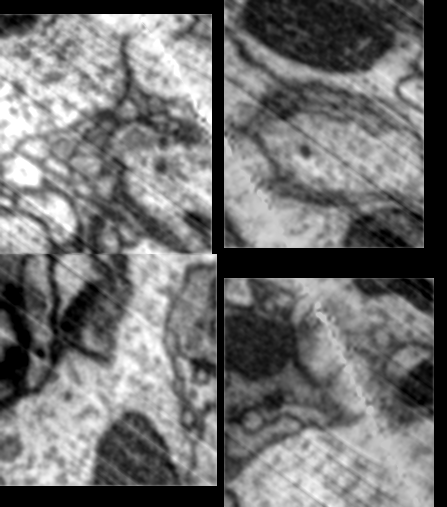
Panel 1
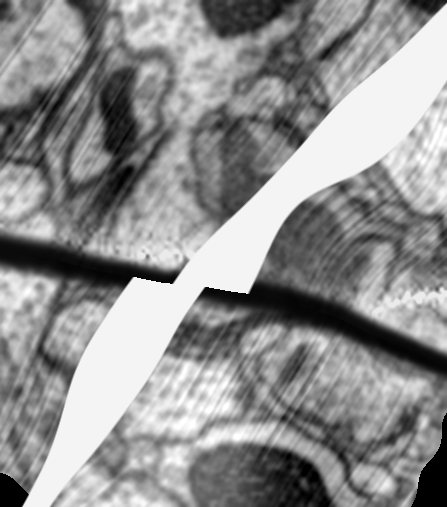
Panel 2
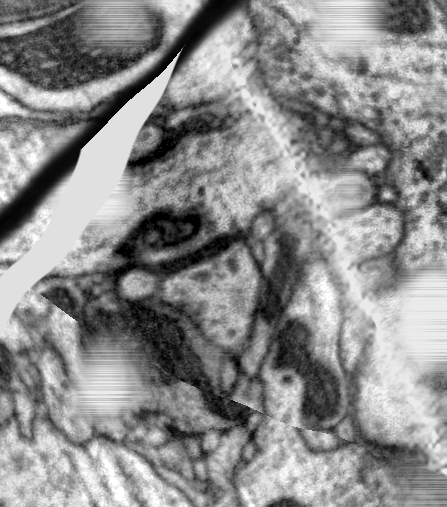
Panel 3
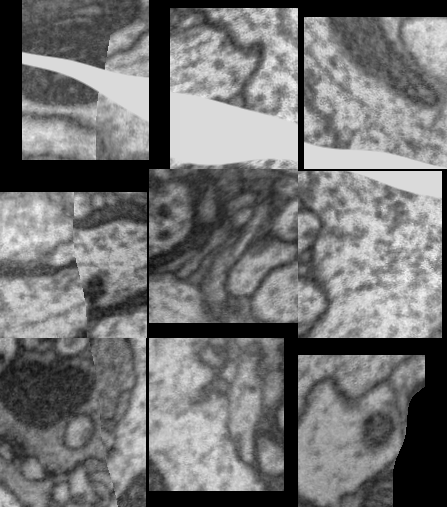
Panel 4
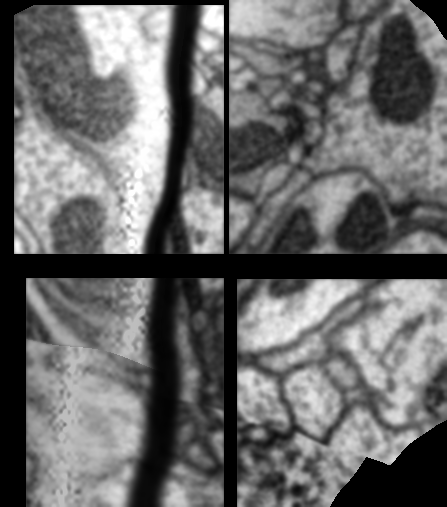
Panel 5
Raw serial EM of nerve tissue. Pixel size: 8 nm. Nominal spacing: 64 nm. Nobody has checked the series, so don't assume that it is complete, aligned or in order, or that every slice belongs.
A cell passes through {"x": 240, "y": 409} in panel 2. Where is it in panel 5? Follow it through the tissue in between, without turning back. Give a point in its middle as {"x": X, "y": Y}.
{"x": 97, "y": 425}

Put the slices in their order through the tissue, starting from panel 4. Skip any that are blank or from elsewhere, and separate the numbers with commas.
4, 1, 2, 3, 5

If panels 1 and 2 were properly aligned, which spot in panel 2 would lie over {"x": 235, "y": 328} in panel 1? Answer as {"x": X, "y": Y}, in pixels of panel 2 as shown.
{"x": 282, "y": 252}

